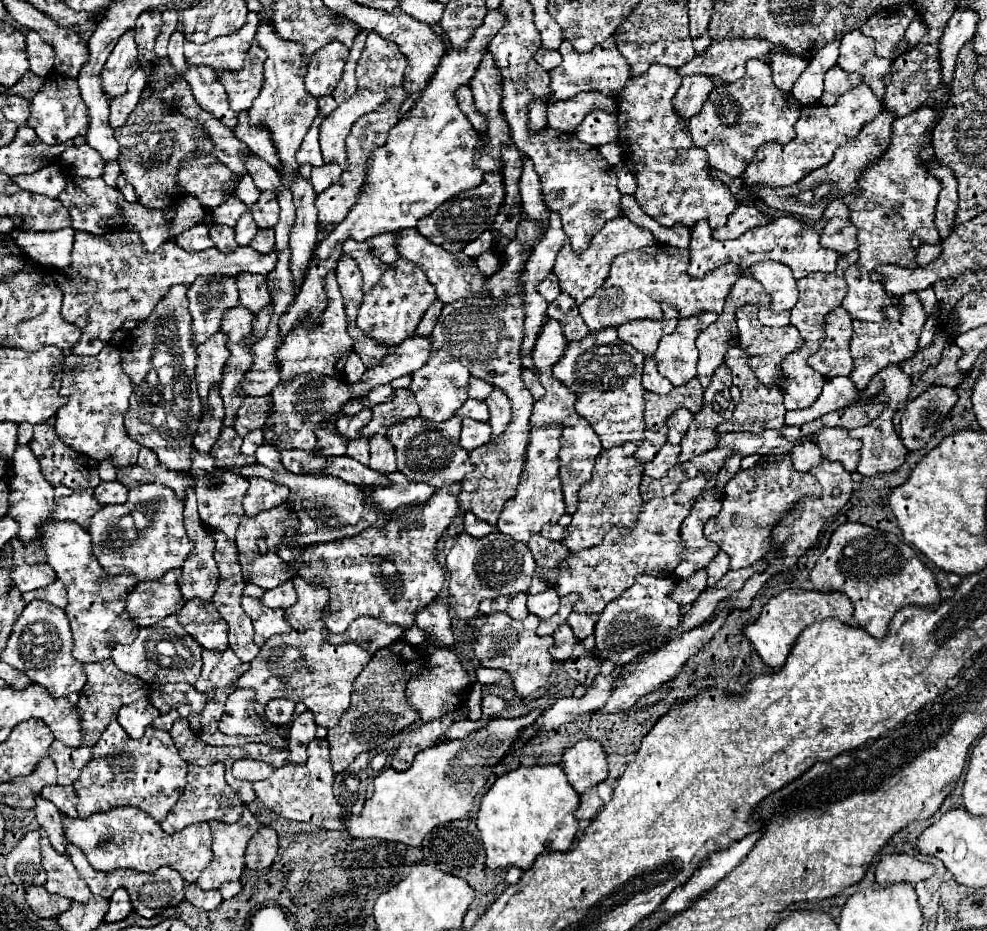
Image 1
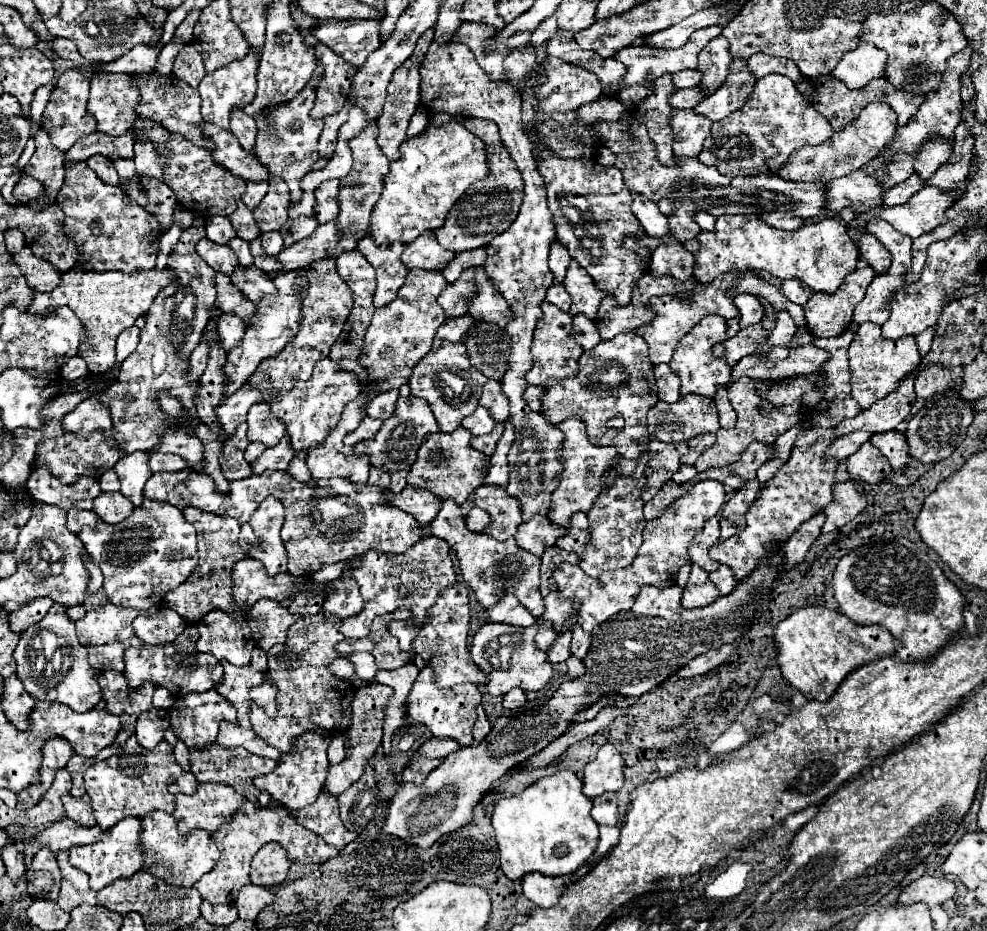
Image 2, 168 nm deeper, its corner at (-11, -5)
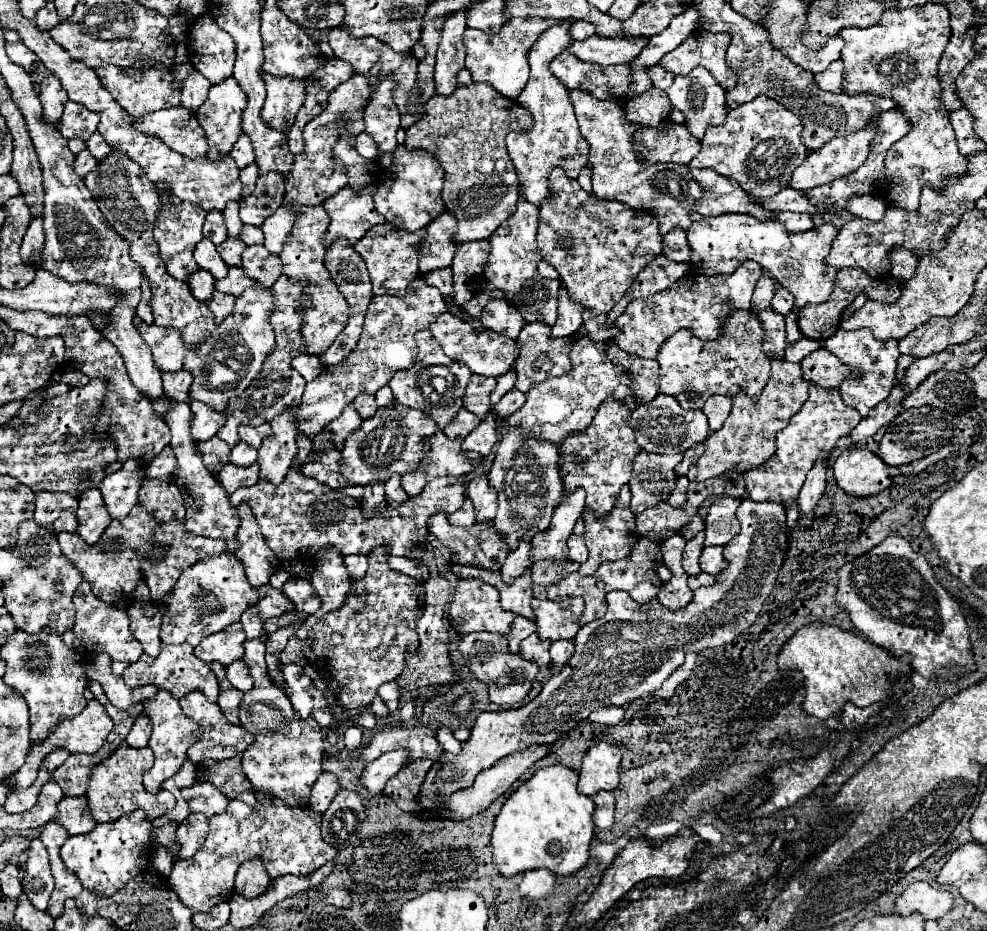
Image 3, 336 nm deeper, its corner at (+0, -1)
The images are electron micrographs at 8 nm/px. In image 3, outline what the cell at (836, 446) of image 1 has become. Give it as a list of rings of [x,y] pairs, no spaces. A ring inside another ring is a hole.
[[[847,449],[833,463],[837,485],[851,497],[877,495],[891,487],[899,469],[887,467],[867,449]]]

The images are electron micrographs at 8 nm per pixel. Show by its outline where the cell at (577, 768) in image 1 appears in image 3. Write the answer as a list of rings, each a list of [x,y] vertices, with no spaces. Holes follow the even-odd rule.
[[[609,743],[593,745],[583,757],[579,793],[593,797],[599,791],[613,791],[619,785],[621,749]]]

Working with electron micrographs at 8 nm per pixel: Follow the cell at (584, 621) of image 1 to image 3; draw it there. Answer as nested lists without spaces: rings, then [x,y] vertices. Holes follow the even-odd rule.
[[[555,641],[551,643],[551,663],[565,665],[573,655],[573,641]]]

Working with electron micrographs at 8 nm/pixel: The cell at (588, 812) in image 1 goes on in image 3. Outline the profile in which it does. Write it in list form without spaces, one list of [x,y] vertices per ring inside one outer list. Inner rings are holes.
[[[601,791],[599,795],[593,797],[595,801],[595,825],[599,829],[607,829],[613,825],[613,817],[615,817],[615,797],[613,793],[607,793],[607,791]]]

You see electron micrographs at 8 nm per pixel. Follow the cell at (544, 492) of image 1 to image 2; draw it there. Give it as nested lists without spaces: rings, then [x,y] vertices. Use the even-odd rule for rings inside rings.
[[[534,515],[530,521],[518,525],[518,533],[514,537],[518,547],[534,555],[542,555],[542,551],[546,547],[552,547],[556,539],[562,537],[566,531],[566,527],[552,523],[548,515]]]

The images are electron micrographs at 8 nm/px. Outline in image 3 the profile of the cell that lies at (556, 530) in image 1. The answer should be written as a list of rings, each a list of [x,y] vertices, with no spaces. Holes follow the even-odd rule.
[[[571,535],[567,539],[567,545],[569,545],[569,559],[571,561],[577,561],[577,563],[587,561],[587,547],[585,547],[585,541],[581,535]]]

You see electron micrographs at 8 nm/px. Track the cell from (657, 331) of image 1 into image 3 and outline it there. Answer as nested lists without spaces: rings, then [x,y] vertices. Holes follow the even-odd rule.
[[[755,261],[743,263],[733,275],[697,275],[687,273],[683,279],[675,281],[669,289],[655,293],[647,299],[633,299],[627,311],[615,321],[619,333],[613,341],[631,355],[643,359],[655,359],[659,347],[679,329],[691,329],[703,341],[715,341],[723,335],[727,317],[739,309],[751,309],[751,295],[761,277],[761,267]]]

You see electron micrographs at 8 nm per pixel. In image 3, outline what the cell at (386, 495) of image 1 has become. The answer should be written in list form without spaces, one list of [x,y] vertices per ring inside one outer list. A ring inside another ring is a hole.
[[[451,567],[451,571],[457,577],[479,577],[491,585],[495,585],[501,593],[501,603],[505,611],[511,611],[515,615],[521,615],[529,621],[535,621],[533,609],[531,609],[531,599],[533,599],[533,583],[531,583],[531,573],[525,571],[519,579],[515,579],[513,585],[505,585],[501,581],[501,573],[487,575],[487,571],[479,571],[475,567]]]

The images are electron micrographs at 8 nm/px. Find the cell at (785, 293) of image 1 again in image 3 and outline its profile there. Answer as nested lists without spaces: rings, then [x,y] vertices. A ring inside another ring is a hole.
[[[779,287],[777,293],[775,293],[775,297],[773,297],[773,301],[771,301],[771,307],[775,309],[775,313],[779,313],[779,315],[787,315],[787,313],[793,309],[791,293],[789,293],[787,289]]]

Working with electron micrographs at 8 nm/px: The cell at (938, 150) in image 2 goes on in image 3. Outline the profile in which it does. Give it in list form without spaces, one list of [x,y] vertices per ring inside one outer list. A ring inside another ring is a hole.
[[[925,3],[919,7],[909,7],[905,11],[893,11],[887,25],[875,25],[875,27],[865,27],[865,29],[849,27],[849,29],[843,29],[839,35],[845,41],[845,49],[841,51],[841,61],[845,63],[843,93],[847,95],[871,93],[871,95],[889,97],[895,101],[897,109],[901,109],[911,123],[911,131],[903,139],[899,139],[885,157],[885,181],[889,185],[883,185],[883,193],[885,193],[887,207],[917,211],[919,195],[923,187],[941,191],[951,177],[967,175],[967,157],[963,157],[957,149],[957,139],[955,139],[955,131],[949,121],[949,113],[941,103],[943,89],[937,77],[939,59],[951,37],[949,11],[945,5]]]

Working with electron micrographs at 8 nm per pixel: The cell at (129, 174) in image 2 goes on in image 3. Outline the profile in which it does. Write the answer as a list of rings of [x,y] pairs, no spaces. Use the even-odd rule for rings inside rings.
[[[95,131],[93,135],[91,135],[91,139],[87,141],[87,149],[93,153],[93,157],[95,159],[103,159],[109,151],[111,151],[111,147],[105,143],[105,139]]]

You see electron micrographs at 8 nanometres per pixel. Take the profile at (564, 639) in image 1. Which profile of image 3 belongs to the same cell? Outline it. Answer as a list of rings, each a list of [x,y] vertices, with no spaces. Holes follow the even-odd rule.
[[[535,633],[529,635],[527,639],[521,641],[521,657],[527,661],[535,661],[539,667],[541,665],[549,665],[551,657],[549,657],[549,645],[551,641],[541,641]]]

